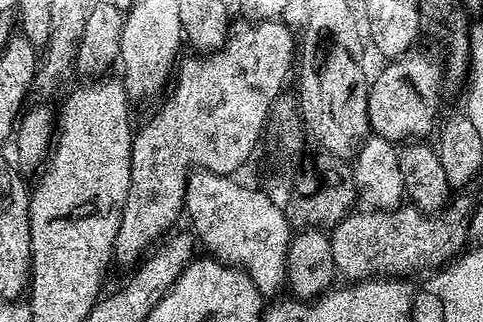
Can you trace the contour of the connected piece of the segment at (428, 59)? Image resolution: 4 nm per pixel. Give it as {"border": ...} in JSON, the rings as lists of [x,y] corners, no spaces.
{"border":[[[411,52],[387,61],[385,65],[369,83],[368,120],[371,131],[395,144],[425,139],[425,134],[435,129],[439,117],[438,89],[444,86],[444,66],[439,55],[437,58],[434,54]]]}

